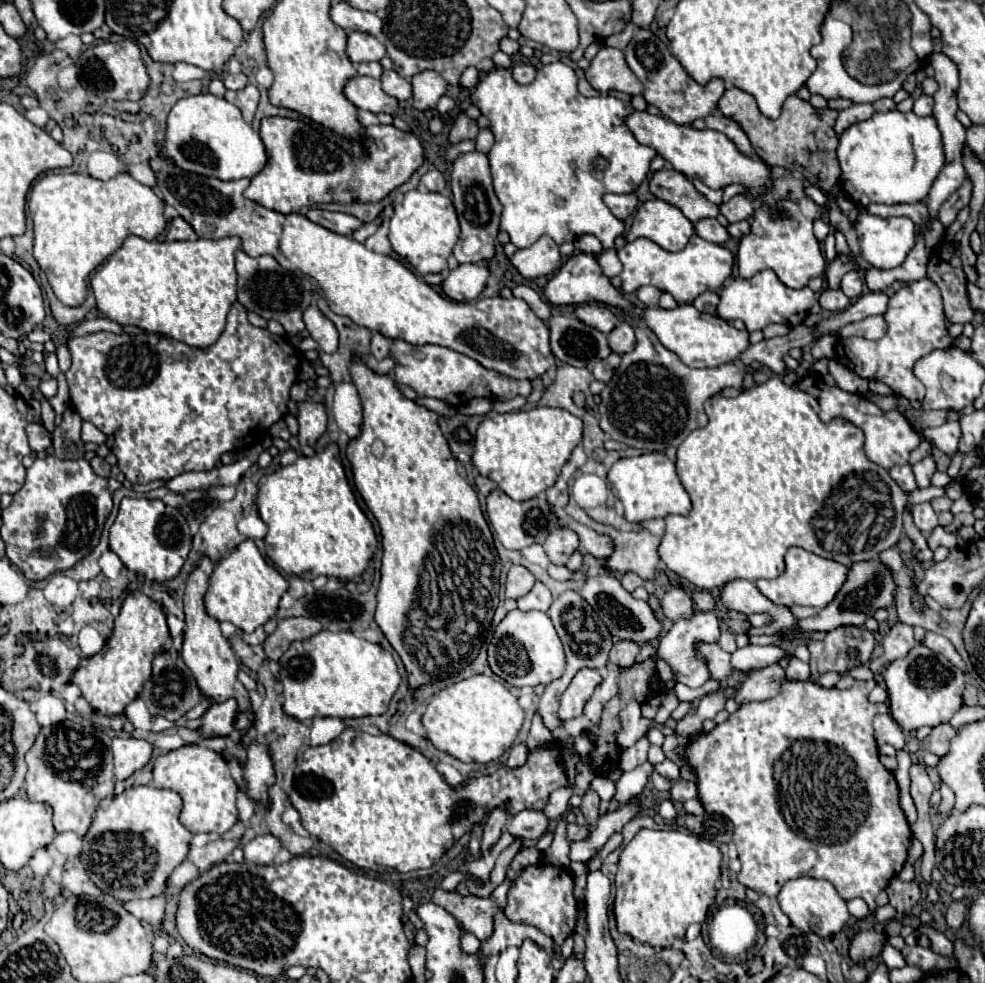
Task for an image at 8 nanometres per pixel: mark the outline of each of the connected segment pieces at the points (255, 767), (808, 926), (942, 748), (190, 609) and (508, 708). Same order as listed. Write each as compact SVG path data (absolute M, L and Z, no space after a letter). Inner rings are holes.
M251 742L247 746L247 756L249 756L247 764L243 766L243 778L247 780L247 794L253 800L261 800L263 804L269 804L267 788L275 782L275 772L269 752L263 744Z
M817 878L789 880L781 888L777 900L779 900L781 910L789 916L793 926L797 926L801 932L813 932L813 934L817 934L821 938L829 938L829 936L841 932L843 926L849 920L849 912L847 912L845 900L837 894L833 884L827 882L827 880L817 880Z
M939 724L931 730L931 734L921 742L921 750L933 752L937 756L945 756L949 750L949 740L957 734L957 730L951 724Z
M199 558L197 566L193 568L193 572L189 574L187 582L185 582L185 594L183 594L183 612L185 612L185 638L183 638L183 650L181 656L185 660L185 664L189 666L189 670L193 672L199 688L203 694L211 696L213 702L223 702L227 698L235 698L239 702L239 716L235 726L237 728L245 728L247 724L247 708L249 708L249 694L243 688L243 684L237 680L237 672L239 672L239 662L233 656L231 644L229 640L221 634L219 622L215 618L211 618L205 612L203 606L203 594L207 590L207 580L213 572L213 562L211 558Z
M471 676L441 688L427 704L421 716L427 740L461 762L491 762L497 760L517 738L525 712L519 708L517 698L497 680L487 676Z

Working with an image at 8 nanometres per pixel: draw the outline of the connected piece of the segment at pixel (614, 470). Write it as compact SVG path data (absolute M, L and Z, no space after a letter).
M645 452L631 458L617 460L609 470L609 482L615 486L619 500L625 506L625 518L629 522L641 522L649 518L665 518L669 514L689 514L691 500L683 488L675 464L665 452Z

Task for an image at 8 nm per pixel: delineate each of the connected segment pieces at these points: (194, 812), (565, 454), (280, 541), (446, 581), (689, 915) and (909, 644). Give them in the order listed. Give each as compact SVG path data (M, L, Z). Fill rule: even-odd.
M189 744L179 750L167 752L165 756L159 756L153 768L153 784L157 788L169 788L181 794L183 807L179 820L193 834L197 832L225 834L237 822L235 808L237 784L229 774L225 758L205 746Z
M539 406L539 408L527 410L527 412L509 412L509 414L499 414L495 418L487 416L477 428L477 440L475 440L471 462L479 470L481 476L495 480L497 486L509 498L529 500L555 484L555 480L561 472L561 466L567 462L571 450L581 442L581 432L583 432L583 422L577 416L573 416L561 408Z
M329 444L323 452L311 458L299 456L295 464L283 466L273 474L263 476L259 480L257 512L269 528L265 536L267 556L273 560L275 566L303 580L313 580L321 574L335 576L339 580L351 580L355 576L361 576L377 550L377 536L373 524L357 504L357 498L345 476L345 468L337 444Z
M353 362L351 370L351 380L359 392L361 404L363 404L363 424L361 424L361 436L353 438L347 444L347 458L353 464L353 478L355 478L355 486L361 492L363 500L367 502L369 510L375 514L381 534L383 534L383 566L381 566L381 584L379 584L379 592L377 592L377 610L375 610L375 622L381 626L385 638L391 642L391 646L395 648L395 652L401 656L407 676L409 676L409 684L415 688L419 684L427 684L427 682L435 682L435 680L445 680L455 676L461 668L465 668L477 654L481 648L481 630L487 630L491 620L493 620L493 612L497 608L499 602L499 572L501 572L501 560L497 556L497 550L493 546L493 536L489 530L489 524L483 518L483 512L479 508L479 500L477 500L477 492L473 490L473 486L459 474L457 470L457 460L453 458L449 444L439 428L439 414L433 410L427 410L425 406L415 404L413 400L405 398L401 394L401 390L397 388L395 380L389 374L377 374L373 372L365 362ZM375 442L383 444L383 452L375 450Z
M639 830L637 836L623 848L619 858L619 870L615 874L615 918L617 930L647 942L653 948L667 948L673 940L685 936L685 928L693 922L703 922L709 908L715 902L715 882L721 876L721 850L683 830Z
M897 622L895 626L891 626L891 630L885 634L883 638L883 660L895 660L905 656L911 648L915 646L915 636L913 636L913 628L909 624Z

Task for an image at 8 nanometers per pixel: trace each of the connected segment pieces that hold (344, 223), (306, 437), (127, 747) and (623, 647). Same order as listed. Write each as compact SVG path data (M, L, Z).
M311 208L307 210L305 214L311 222L331 230L331 232L337 232L337 234L343 234L343 236L351 236L363 222L357 220L355 216L349 216L349 214L343 214L343 212L329 212L329 210L317 210L317 208Z
M311 400L301 402L297 422L299 422L299 434L297 434L299 444L301 446L315 446L315 442L319 440L319 436L327 428L325 406L321 402L311 402Z
M113 738L111 750L115 758L115 778L125 780L151 760L153 746L147 740L137 738Z
M615 642L615 646L611 648L609 660L621 668L631 666L635 662L635 656L639 654L639 644L637 642Z

